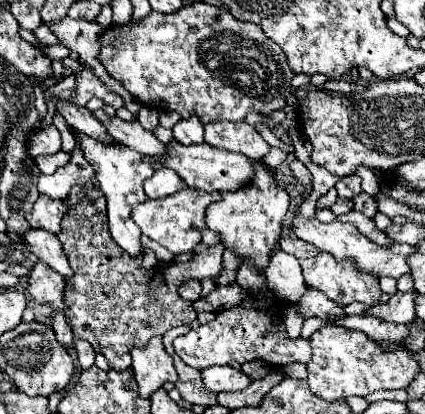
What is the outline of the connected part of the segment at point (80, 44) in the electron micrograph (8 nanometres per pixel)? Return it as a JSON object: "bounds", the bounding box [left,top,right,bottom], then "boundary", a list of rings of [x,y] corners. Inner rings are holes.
{"bounds":[48,18,142,116],"boundary":[[[68,18],[66,20],[60,20],[58,24],[50,24],[48,26],[50,32],[58,38],[60,44],[64,44],[66,48],[70,50],[76,50],[80,54],[80,60],[86,62],[92,72],[116,94],[122,96],[124,100],[124,106],[136,116],[138,114],[138,108],[142,106],[134,96],[130,96],[130,92],[118,82],[114,80],[106,68],[98,62],[98,52],[100,52],[100,34],[104,32],[104,28],[96,22],[86,22],[86,20],[74,20],[74,18]]]}

